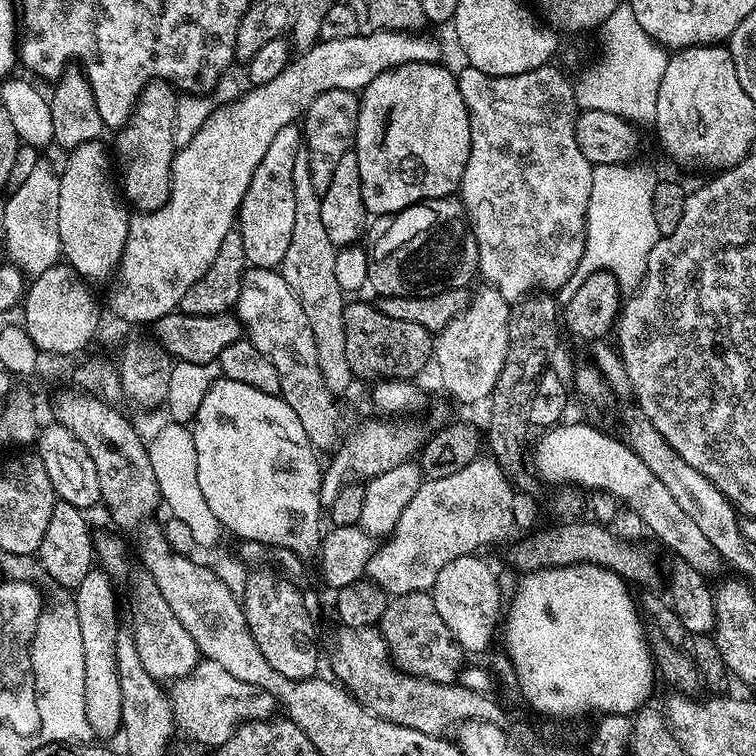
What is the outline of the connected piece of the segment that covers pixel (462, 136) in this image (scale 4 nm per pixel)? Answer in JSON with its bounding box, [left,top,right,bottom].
[354,62,470,218]

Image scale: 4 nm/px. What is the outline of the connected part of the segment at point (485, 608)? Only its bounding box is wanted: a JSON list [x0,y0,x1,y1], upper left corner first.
[430,555,502,653]

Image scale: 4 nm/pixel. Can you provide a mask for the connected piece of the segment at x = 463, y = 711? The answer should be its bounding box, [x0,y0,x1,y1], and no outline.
[332,627,504,737]

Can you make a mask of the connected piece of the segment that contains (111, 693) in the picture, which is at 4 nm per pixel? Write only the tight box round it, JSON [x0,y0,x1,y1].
[74,566,122,737]

